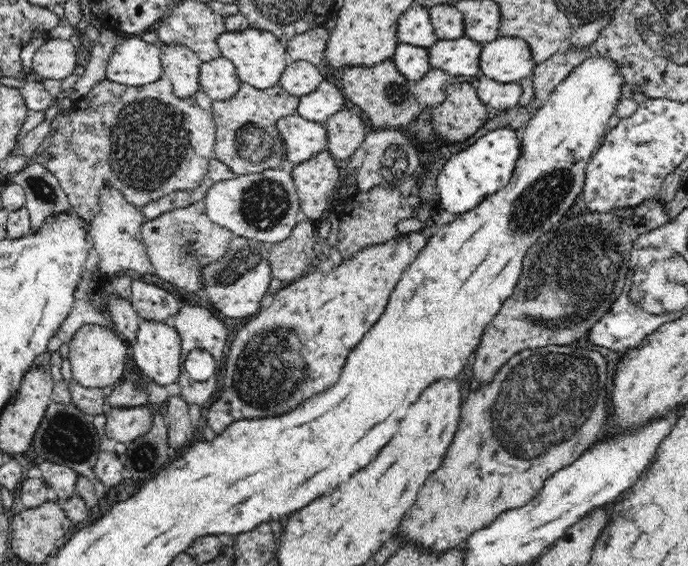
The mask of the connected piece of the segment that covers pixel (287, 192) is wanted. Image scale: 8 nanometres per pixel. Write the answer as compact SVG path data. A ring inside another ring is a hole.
M282 168L216 182L203 203L212 222L231 230L234 236L258 240L269 246L286 240L302 217L294 179L290 171Z

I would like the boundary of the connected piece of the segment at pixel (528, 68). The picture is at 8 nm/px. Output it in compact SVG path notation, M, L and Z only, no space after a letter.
M499 36L484 45L480 56L482 75L503 84L531 78L536 66L530 46L518 36Z

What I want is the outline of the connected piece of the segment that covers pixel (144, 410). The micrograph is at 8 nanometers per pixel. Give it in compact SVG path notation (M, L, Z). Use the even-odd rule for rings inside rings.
M146 406L109 408L106 411L104 432L108 438L117 438L127 445L148 430L150 416L152 411Z

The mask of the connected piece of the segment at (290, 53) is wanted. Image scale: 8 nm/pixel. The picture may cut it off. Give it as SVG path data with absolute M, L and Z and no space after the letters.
M323 25L293 36L287 43L287 57L291 61L306 60L316 67L325 62L326 46L331 25Z

